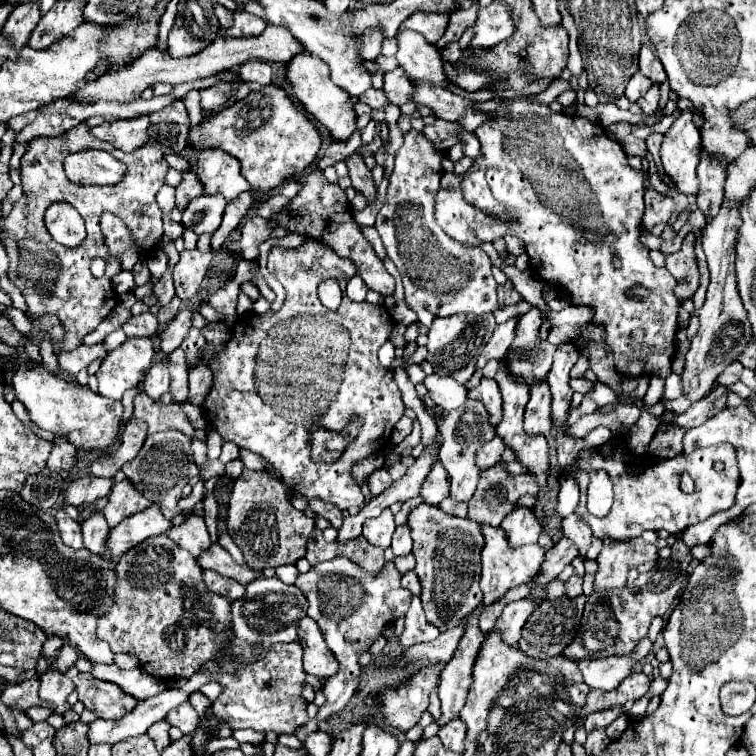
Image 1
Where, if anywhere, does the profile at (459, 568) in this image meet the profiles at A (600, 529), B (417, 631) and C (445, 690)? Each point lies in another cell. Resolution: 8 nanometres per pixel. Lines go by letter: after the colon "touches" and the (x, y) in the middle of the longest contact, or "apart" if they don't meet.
A: apart
B: touches (425, 616)
C: touches (471, 613)

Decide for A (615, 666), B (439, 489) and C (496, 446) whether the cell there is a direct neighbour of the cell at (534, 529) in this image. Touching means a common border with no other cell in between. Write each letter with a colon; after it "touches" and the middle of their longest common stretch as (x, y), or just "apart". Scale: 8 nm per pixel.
A: apart
B: apart
C: apart

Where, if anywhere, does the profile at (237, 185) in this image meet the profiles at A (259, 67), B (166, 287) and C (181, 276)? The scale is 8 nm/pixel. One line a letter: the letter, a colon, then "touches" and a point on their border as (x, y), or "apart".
A: apart
B: apart
C: apart

